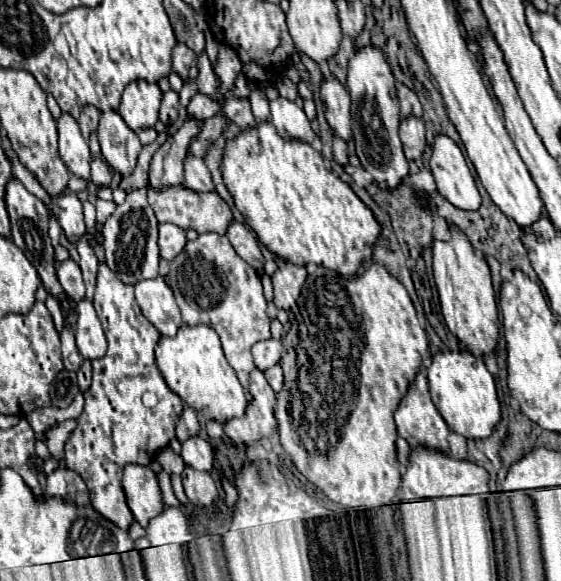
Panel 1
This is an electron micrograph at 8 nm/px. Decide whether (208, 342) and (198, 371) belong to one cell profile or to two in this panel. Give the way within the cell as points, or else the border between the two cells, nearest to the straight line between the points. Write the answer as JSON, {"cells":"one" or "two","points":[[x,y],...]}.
{"cells":"one","points":[[198,344]]}

